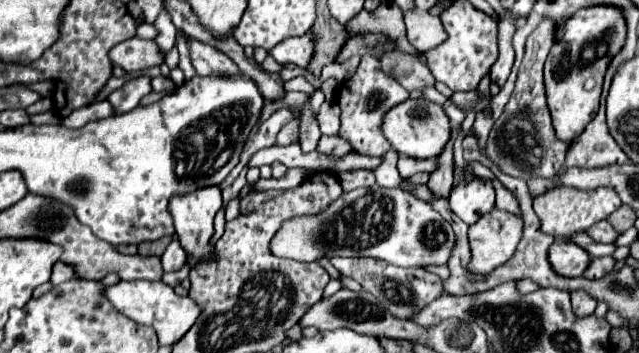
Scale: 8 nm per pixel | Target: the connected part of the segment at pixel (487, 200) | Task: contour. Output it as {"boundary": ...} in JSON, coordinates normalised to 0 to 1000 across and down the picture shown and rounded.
{"boundary":[[[740,501],[737,513],[712,524],[703,547],[703,586],[721,626],[740,637],[775,586],[772,518]]]}

